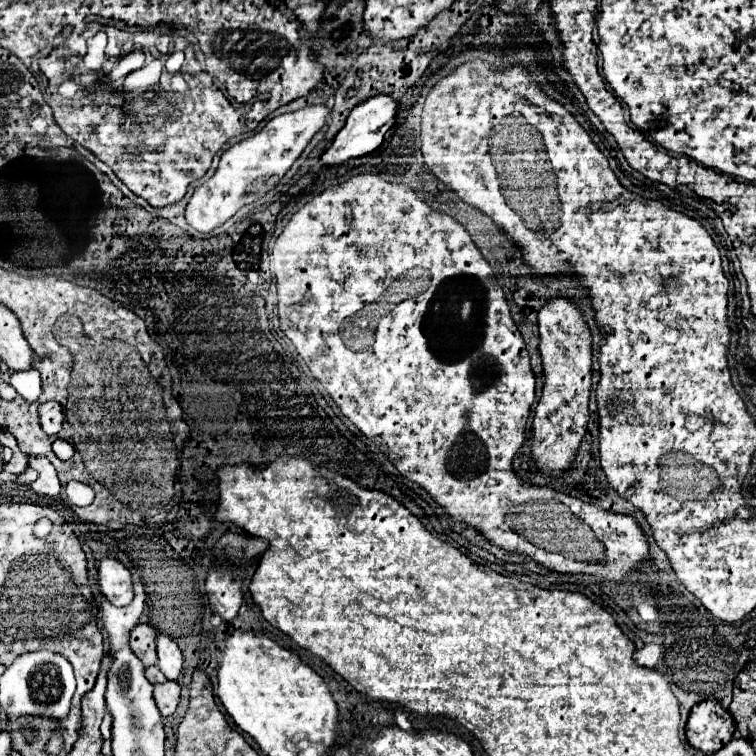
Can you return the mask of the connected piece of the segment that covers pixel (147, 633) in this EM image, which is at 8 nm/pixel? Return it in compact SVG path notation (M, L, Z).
M138 624L130 632L130 648L140 658L144 666L152 666L158 662L156 656L156 632L148 624Z

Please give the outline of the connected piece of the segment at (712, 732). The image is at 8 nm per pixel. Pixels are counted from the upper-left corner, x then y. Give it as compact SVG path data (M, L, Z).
M710 698L708 702L700 702L690 710L690 718L686 724L688 742L706 754L720 750L720 746L728 744L734 734L734 720L730 712Z

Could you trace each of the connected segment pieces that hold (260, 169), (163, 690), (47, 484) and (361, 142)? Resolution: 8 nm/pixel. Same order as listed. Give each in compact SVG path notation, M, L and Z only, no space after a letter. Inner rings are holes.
M310 106L292 114L272 118L260 132L232 144L222 156L210 180L198 186L186 206L186 222L198 232L212 232L232 218L242 206L260 200L288 172L294 160L308 146L312 136L326 124L328 106Z
M164 682L164 684L154 684L154 700L158 704L158 710L162 716L174 714L178 702L180 702L180 686L178 682Z
M32 456L30 466L38 472L38 480L32 484L34 492L44 494L44 496L58 496L60 480L56 476L56 470L52 470L52 464L44 456Z
M376 94L374 98L368 98L356 106L356 110L350 112L348 122L344 128L336 134L332 146L322 154L324 164L342 164L350 158L358 158L364 154L374 152L384 142L384 130L390 130L388 126L394 126L398 114L398 100L392 94Z

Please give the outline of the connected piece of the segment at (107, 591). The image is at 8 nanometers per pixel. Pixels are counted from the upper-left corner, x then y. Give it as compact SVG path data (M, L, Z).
M102 558L98 564L100 592L114 606L128 606L132 602L132 578L128 568L116 558Z

